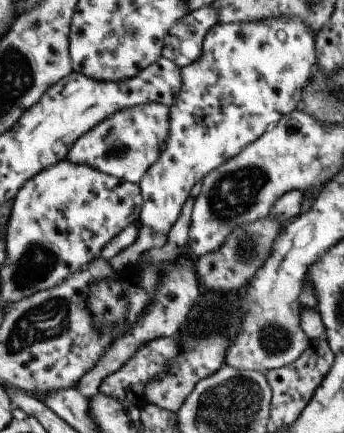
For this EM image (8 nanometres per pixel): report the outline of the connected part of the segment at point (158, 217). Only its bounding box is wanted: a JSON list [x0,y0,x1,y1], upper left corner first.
[137,17,315,235]

